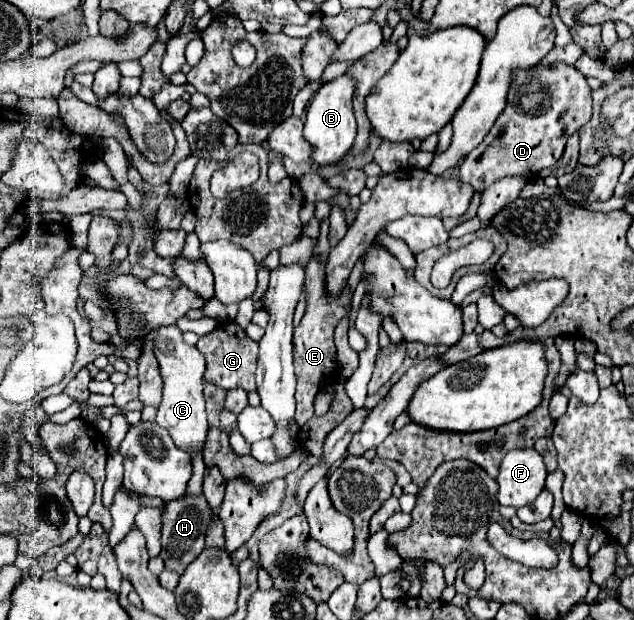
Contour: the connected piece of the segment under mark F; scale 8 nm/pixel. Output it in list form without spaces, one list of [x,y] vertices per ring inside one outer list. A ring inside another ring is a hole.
[[[512,450],[500,462],[498,482],[498,502],[502,506],[526,506],[542,490],[548,470],[542,456],[532,450]]]

